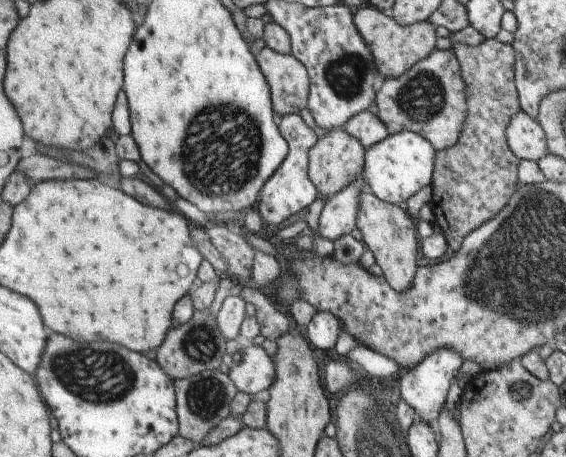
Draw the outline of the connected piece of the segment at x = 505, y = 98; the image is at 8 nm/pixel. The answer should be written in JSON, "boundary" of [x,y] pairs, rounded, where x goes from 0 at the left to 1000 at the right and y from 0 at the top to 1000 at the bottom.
{"boundary":[[[875,81],[839,103],[804,94],[799,105],[806,125],[814,125],[814,151],[822,151],[822,168],[829,168],[836,195],[829,195],[822,300],[814,300],[807,317],[770,330],[761,457],[765,484],[776,495],[793,545],[806,551],[827,510],[871,479],[896,449],[917,403],[917,348],[896,317],[892,282],[919,234],[908,190],[908,116],[901,94],[885,94]]]}

